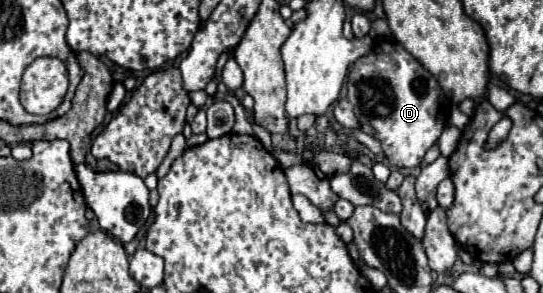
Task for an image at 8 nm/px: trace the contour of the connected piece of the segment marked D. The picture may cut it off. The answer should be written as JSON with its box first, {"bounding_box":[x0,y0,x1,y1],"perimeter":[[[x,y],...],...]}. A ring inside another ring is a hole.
{"bounding_box":[347,39,449,167],"perimeter":[[[385,39],[375,49],[359,57],[347,77],[347,99],[353,105],[363,129],[381,143],[393,167],[417,167],[425,153],[439,141],[447,125],[449,101],[443,95],[435,75],[421,61],[405,51],[395,39]]]}

